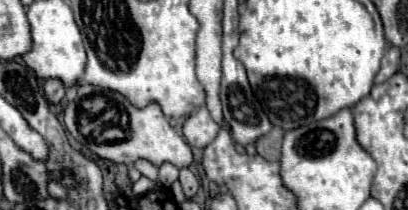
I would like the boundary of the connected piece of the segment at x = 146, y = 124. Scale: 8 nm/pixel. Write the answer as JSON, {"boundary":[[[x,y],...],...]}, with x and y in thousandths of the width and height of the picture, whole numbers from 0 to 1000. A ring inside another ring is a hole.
{"boundary":[[[199,400],[189,467],[159,514],[159,600],[194,686],[218,705],[243,752],[272,762],[282,781],[321,790],[336,762],[360,762],[375,790],[419,771],[434,800],[463,800],[473,781],[468,695],[409,581],[390,524],[390,495],[341,524],[301,448],[277,429]]]}

